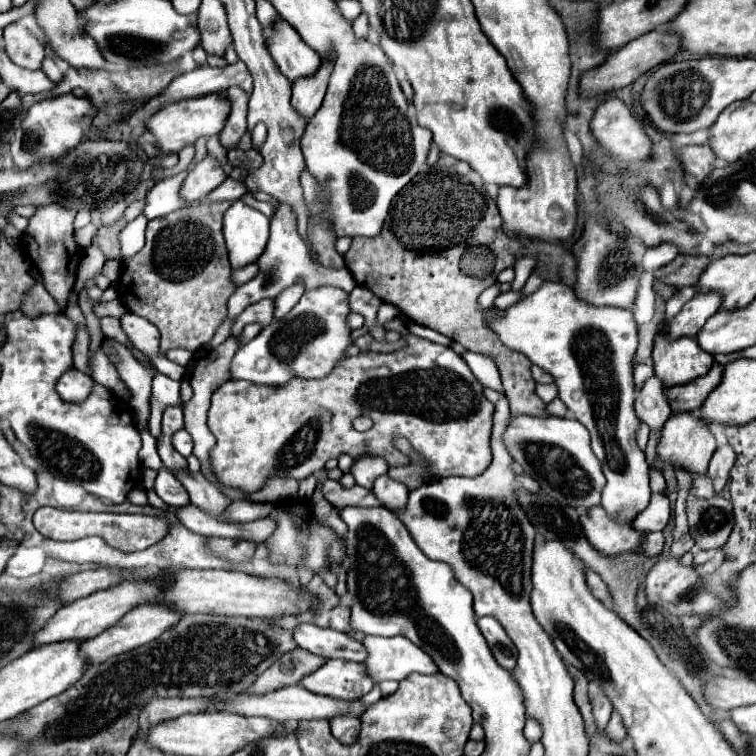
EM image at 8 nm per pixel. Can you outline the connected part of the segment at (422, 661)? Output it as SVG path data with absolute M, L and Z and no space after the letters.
M366 635L362 643L368 651L368 657L364 659L366 673L376 683L386 679L402 681L410 673L432 675L438 671L430 655L426 655L420 647L416 647L410 639L402 635L398 637Z

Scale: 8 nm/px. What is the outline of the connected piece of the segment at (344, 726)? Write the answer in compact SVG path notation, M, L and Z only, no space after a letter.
M336 717L330 721L332 735L342 743L342 745L352 745L358 739L360 731L360 719L358 717Z

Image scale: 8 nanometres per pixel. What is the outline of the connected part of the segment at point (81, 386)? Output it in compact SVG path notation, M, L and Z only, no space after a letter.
M68 369L56 383L56 391L64 401L70 403L80 403L90 391L92 391L92 377L78 371L78 369Z

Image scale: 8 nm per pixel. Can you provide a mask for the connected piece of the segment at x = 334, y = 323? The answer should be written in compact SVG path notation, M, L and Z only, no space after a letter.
M308 289L284 319L272 321L250 343L236 351L228 379L246 379L260 385L284 385L292 377L320 379L328 375L350 347L350 327L346 325L348 313L348 293L342 289Z

